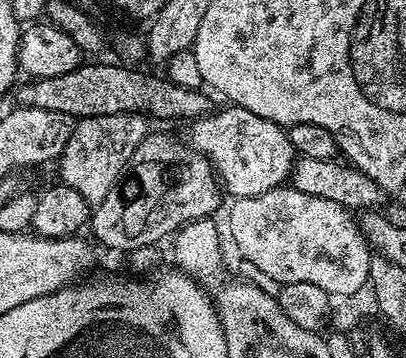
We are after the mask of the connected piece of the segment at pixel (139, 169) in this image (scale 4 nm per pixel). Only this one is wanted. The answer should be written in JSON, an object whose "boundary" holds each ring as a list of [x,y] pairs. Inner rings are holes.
{"boundary":[[[151,131],[128,158],[126,170],[116,186],[108,190],[108,198],[93,205],[88,228],[104,247],[134,252],[165,236],[173,237],[194,220],[213,217],[218,208],[218,192],[220,196],[220,181],[205,156],[166,132]]]}

